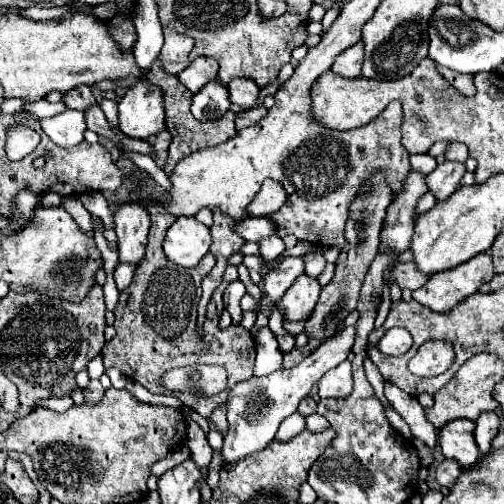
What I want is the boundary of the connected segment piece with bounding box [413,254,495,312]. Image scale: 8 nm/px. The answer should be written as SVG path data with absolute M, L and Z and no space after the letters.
M477 254L457 268L433 274L425 286L413 292L413 298L435 312L449 312L455 304L475 294L483 282L495 276L489 254Z

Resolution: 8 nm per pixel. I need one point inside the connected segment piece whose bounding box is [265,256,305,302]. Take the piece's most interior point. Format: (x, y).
(279, 279)

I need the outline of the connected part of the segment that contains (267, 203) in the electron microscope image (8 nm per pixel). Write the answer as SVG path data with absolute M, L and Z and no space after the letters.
M265 180L259 194L247 206L247 216L263 216L277 212L285 204L285 190L275 180Z

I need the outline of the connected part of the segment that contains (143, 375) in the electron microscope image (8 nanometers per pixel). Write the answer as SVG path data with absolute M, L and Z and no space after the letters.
M157 206L149 210L151 216L151 230L149 230L149 242L147 242L147 254L145 260L137 266L137 274L133 276L133 282L129 288L125 288L119 294L119 302L115 312L115 338L103 346L103 364L105 368L117 368L121 374L125 374L129 380L139 382L153 394L173 394L169 392L159 380L165 372L177 368L177 366L193 366L193 364L219 364L227 370L229 382L227 388L211 398L187 398L179 396L183 400L183 406L199 412L203 418L209 418L211 412L227 402L227 396L231 388L243 380L249 380L253 376L253 362L255 362L255 340L251 338L251 332L245 328L219 328L221 312L225 310L223 304L223 292L229 282L237 280L237 266L229 264L221 284L211 296L211 302L207 306L205 338L197 338L195 322L197 322L197 304L201 300L201 280L211 272L215 266L215 256L209 252L205 258L193 266L193 268L181 268L163 254L163 238L167 228L175 222L171 214L161 214Z

